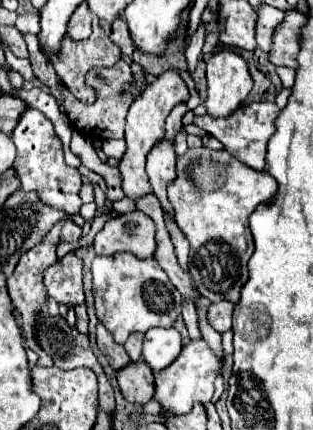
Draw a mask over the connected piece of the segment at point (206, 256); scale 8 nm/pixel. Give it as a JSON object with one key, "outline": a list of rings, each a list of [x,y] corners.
{"outline":[[[189,148],[189,152],[177,160],[177,178],[169,184],[169,202],[175,208],[175,220],[181,232],[187,236],[191,244],[189,252],[189,274],[201,296],[211,302],[229,300],[237,304],[243,284],[249,278],[247,262],[253,254],[253,238],[249,230],[249,216],[259,204],[273,202],[277,194],[277,182],[267,170],[253,170],[233,158],[227,150],[209,150],[209,148]]]}

